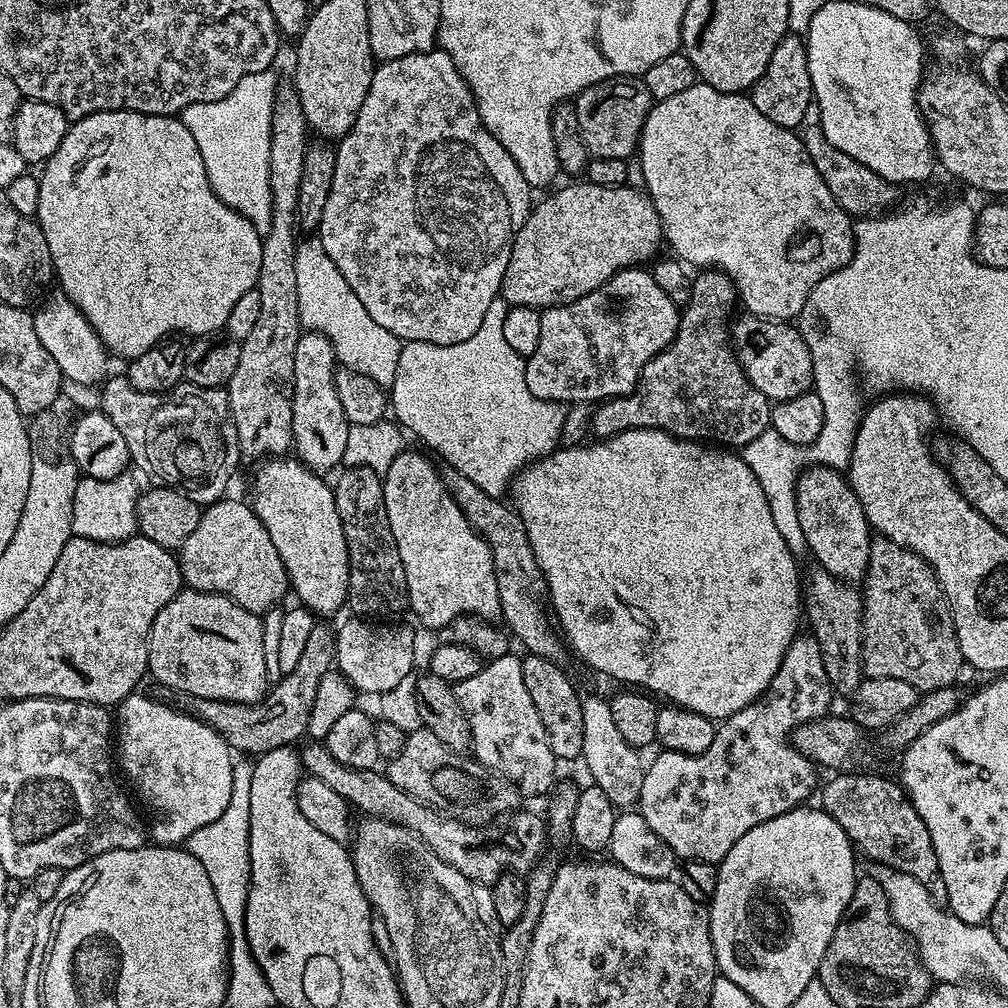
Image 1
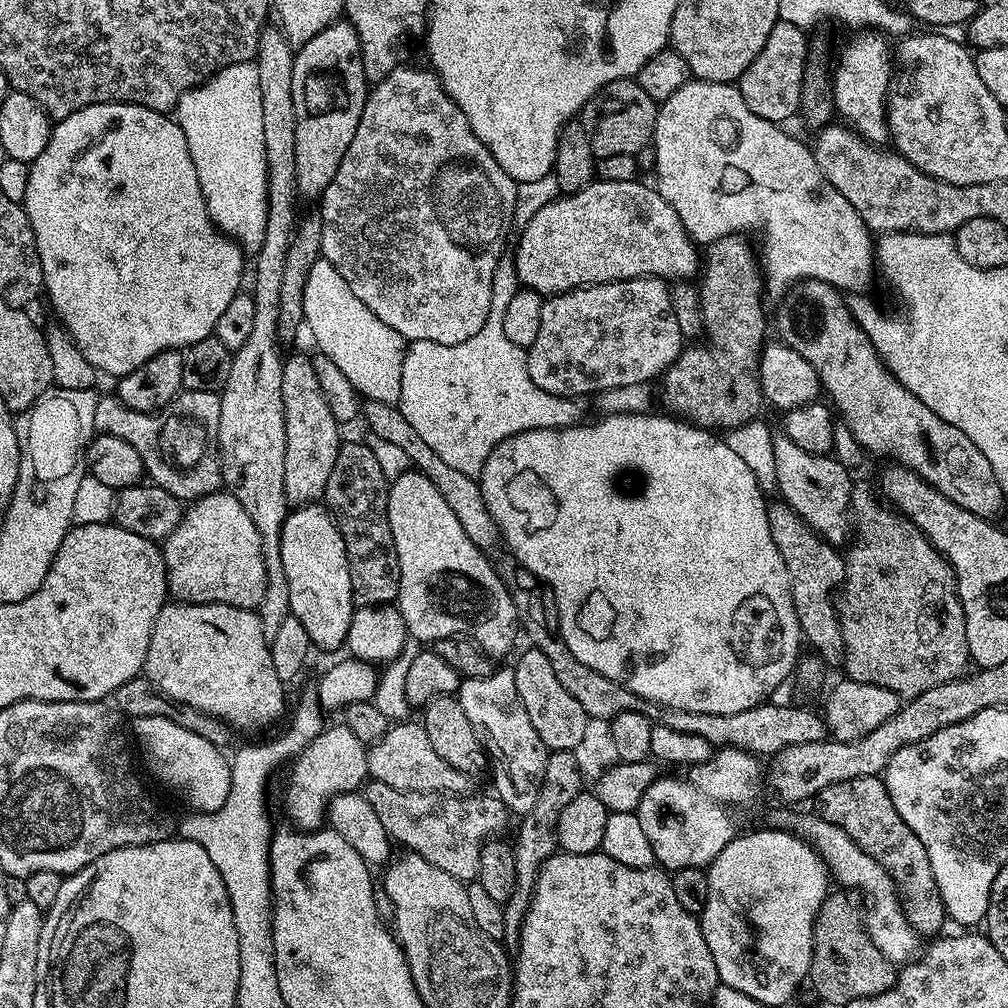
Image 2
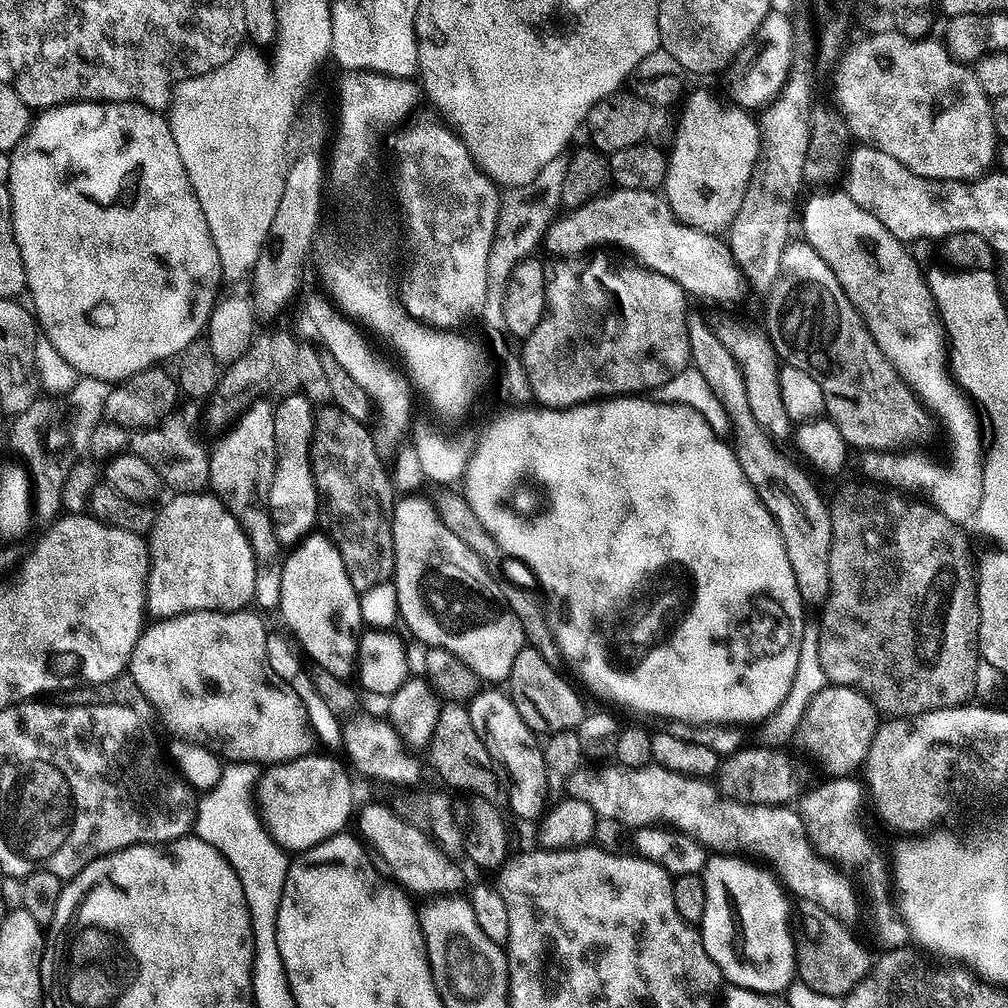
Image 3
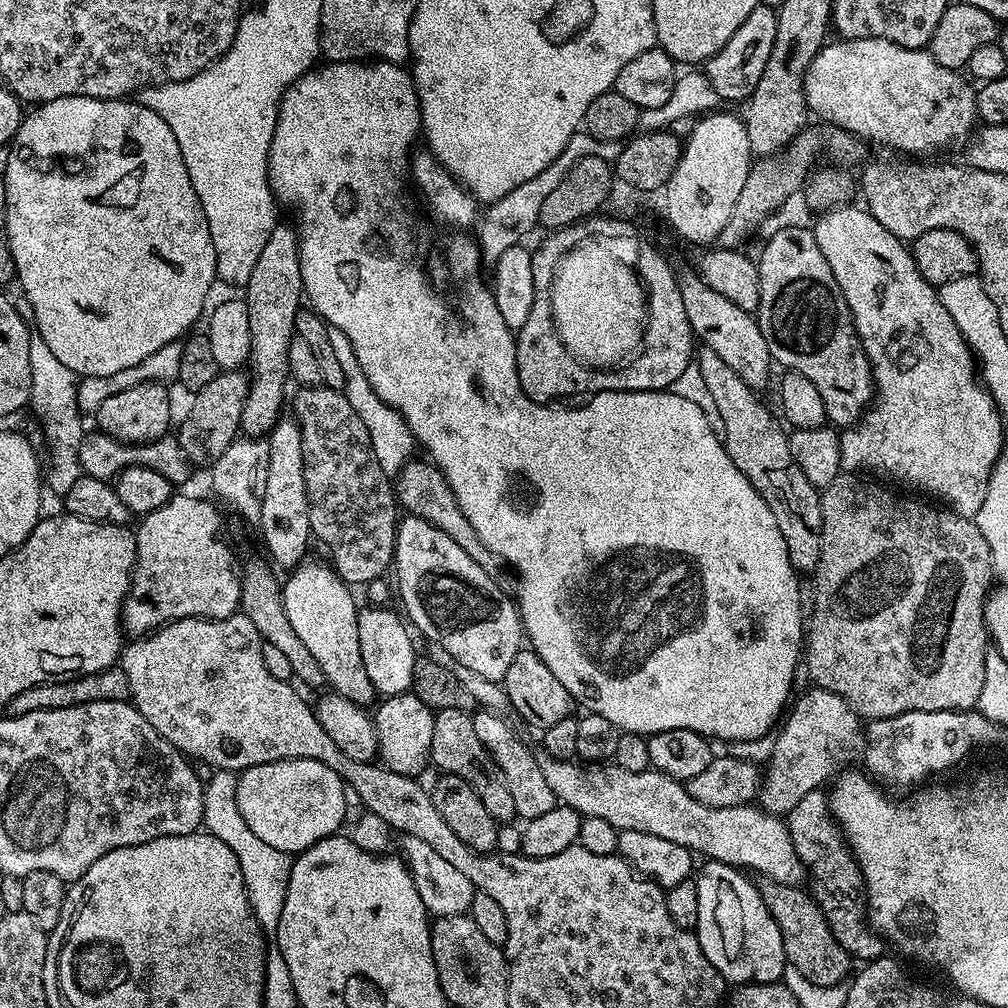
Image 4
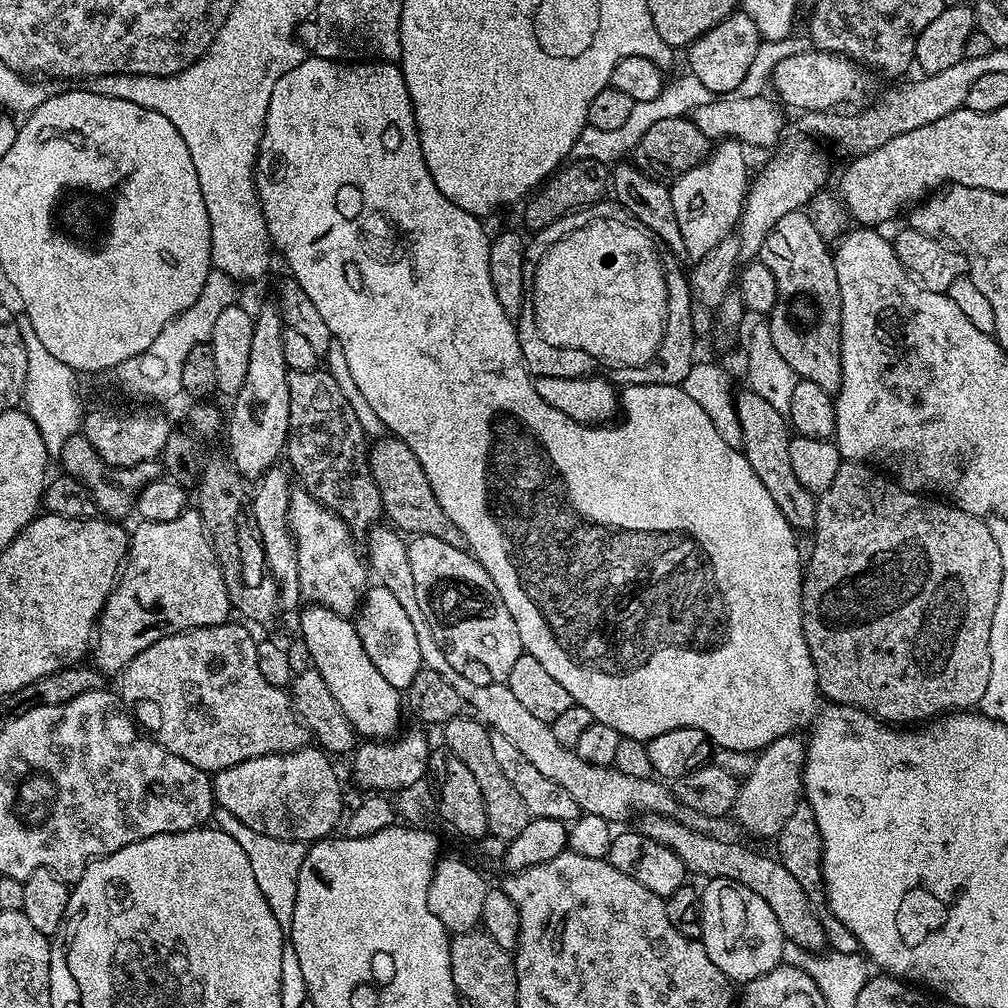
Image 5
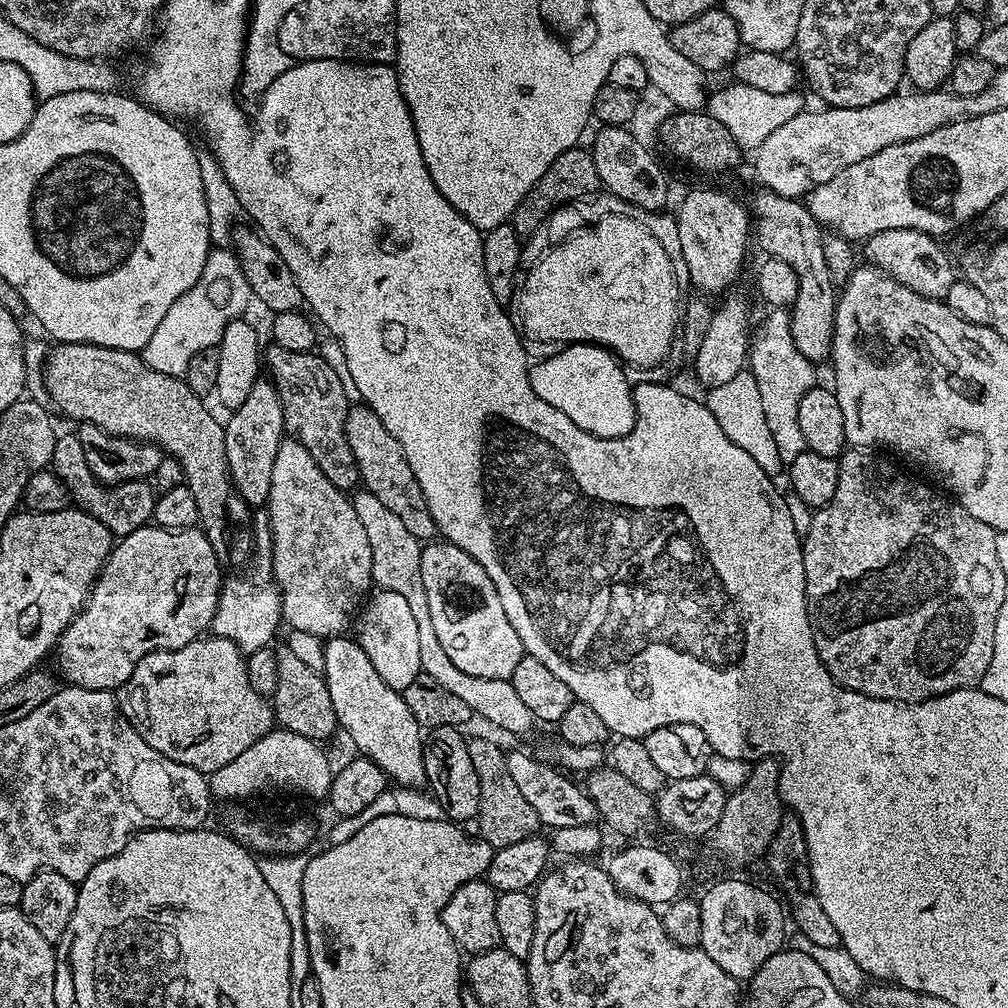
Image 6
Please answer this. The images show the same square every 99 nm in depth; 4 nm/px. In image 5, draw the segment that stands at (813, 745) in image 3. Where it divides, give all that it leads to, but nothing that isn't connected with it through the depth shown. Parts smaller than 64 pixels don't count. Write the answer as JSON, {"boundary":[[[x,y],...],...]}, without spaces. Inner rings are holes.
{"boundary":[[[799,735],[783,736],[770,742],[757,755],[750,774],[740,780],[736,805],[731,815],[752,836],[774,838],[782,830],[786,818],[794,814],[794,806],[801,803],[804,786],[805,741]]]}

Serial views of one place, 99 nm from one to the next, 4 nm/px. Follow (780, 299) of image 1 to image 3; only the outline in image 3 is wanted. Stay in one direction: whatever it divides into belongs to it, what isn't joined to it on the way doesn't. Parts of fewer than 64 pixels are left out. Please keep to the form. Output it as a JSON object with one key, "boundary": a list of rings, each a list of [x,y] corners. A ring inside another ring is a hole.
{"boundary":[[[691,92],[687,93],[683,101],[684,109],[680,112],[680,121],[672,136],[672,147],[667,153],[668,169],[664,175],[662,192],[672,213],[684,224],[703,232],[720,234],[725,231],[730,214],[742,206],[742,198],[752,180],[752,169],[760,157],[760,125],[751,111],[723,99],[720,101],[712,92]],[[816,190],[812,197],[808,200],[808,205],[804,208],[804,232],[803,235],[810,241],[812,249],[818,253],[826,262],[826,266],[830,266],[830,270],[834,270],[834,278],[838,278],[838,282],[842,286],[842,290],[846,294],[846,298],[860,311],[860,316],[864,320],[865,326],[870,330],[870,334],[874,338],[874,342],[878,342],[878,350],[882,350],[882,354],[886,354],[886,358],[894,366],[894,370],[898,370],[898,374],[912,387],[912,391],[920,397],[921,404],[933,413],[937,421],[944,423],[944,428],[948,431],[952,438],[952,444],[956,450],[956,468],[954,470],[942,470],[932,464],[927,464],[924,460],[914,460],[912,458],[902,458],[898,454],[889,454],[886,452],[864,452],[861,455],[860,468],[865,472],[867,479],[877,486],[883,486],[889,490],[895,490],[901,494],[911,494],[916,498],[923,498],[933,508],[939,510],[942,514],[946,514],[946,518],[953,524],[963,525],[963,520],[971,521],[975,517],[980,499],[982,498],[982,474],[984,473],[984,461],[982,459],[982,442],[978,440],[978,428],[971,414],[960,404],[956,398],[957,389],[949,382],[948,368],[946,365],[946,337],[943,332],[943,325],[940,322],[935,304],[931,300],[931,296],[927,291],[925,279],[922,277],[922,268],[916,265],[916,260],[907,252],[905,241],[894,238],[894,234],[890,234],[890,230],[886,230],[886,226],[882,226],[882,222],[878,222],[878,218],[874,218],[874,214],[870,214],[866,210],[862,210],[862,206],[858,206],[858,202],[854,202],[854,198],[850,198],[848,193],[843,190],[837,192],[824,192],[828,190]]]}

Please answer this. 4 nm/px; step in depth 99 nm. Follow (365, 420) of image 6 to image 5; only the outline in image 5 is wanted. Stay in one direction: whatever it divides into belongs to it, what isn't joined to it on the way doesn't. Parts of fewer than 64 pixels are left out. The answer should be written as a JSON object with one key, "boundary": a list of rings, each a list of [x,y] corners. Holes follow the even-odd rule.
{"boundary":[[[395,438],[377,439],[369,447],[368,461],[374,486],[378,486],[378,494],[382,498],[383,515],[391,527],[409,537],[442,538],[442,542],[450,546],[467,549],[468,543],[462,530],[458,530],[458,526],[454,526],[454,522],[446,518],[442,506],[438,506],[438,498],[434,498],[434,490],[430,490],[426,470],[422,470],[422,462],[414,458],[414,450],[410,450],[406,442]]]}

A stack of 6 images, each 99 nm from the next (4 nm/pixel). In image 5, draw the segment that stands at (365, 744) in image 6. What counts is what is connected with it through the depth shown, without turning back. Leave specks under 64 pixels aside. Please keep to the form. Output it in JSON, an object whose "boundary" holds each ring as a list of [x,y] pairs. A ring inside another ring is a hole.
{"boundary":[[[312,604],[299,613],[300,636],[304,639],[304,648],[308,651],[311,663],[326,682],[334,702],[342,706],[342,714],[356,731],[357,737],[370,740],[387,740],[397,735],[402,712],[402,692],[383,678],[381,671],[371,662],[362,646],[353,621],[339,616],[334,610],[321,604]]]}

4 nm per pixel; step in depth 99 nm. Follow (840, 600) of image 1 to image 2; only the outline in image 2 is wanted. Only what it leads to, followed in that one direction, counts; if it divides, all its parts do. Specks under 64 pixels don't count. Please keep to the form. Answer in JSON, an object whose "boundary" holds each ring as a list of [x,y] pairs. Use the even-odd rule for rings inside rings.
{"boundary":[[[783,502],[775,503],[768,504],[770,534],[774,538],[774,546],[778,546],[778,554],[782,554],[782,562],[786,562],[786,574],[790,574],[794,614],[798,618],[801,637],[806,641],[807,647],[809,644],[812,647],[810,648],[811,651],[825,665],[839,665],[844,655],[844,643],[842,642],[842,626],[836,613],[836,600],[834,597],[844,582],[844,557],[833,545],[827,544],[791,506]]]}

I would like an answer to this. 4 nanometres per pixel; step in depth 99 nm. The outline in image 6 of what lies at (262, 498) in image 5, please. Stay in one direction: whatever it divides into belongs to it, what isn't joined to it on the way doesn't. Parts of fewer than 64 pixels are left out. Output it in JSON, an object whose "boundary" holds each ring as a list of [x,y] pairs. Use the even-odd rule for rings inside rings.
{"boundary":[[[267,511],[251,517],[252,521],[252,555],[248,557],[237,576],[223,581],[218,594],[218,606],[212,618],[211,635],[234,642],[241,652],[247,654],[254,650],[269,647],[276,636],[276,631],[282,628],[282,602],[280,588],[276,585],[272,569],[272,527],[268,521]]]}

